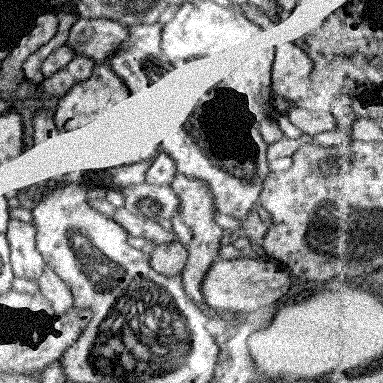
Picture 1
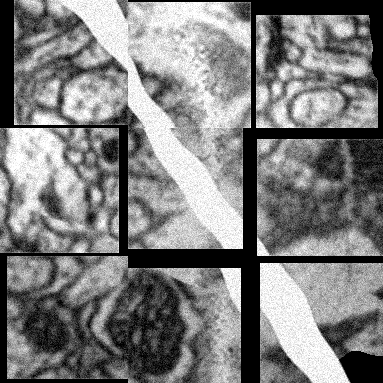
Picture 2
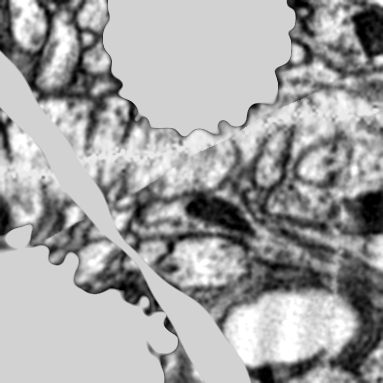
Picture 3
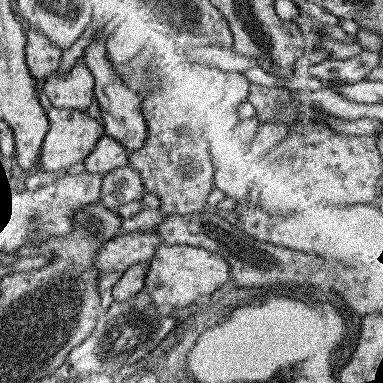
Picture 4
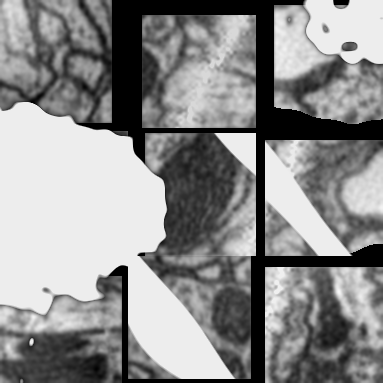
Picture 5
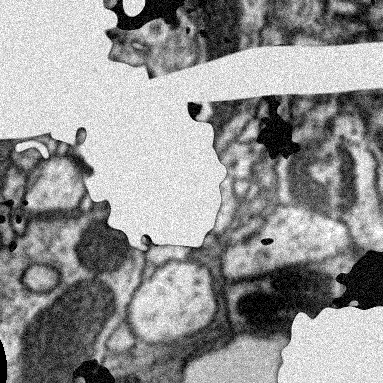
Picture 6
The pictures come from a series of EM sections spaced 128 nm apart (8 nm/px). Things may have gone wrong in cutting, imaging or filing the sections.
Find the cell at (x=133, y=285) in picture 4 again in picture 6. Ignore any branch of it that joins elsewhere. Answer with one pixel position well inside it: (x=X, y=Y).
(x=124, y=338)

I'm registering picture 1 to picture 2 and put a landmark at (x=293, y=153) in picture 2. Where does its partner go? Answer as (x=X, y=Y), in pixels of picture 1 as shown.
(x=291, y=224)

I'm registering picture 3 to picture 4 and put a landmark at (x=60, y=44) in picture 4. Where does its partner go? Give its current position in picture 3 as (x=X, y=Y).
(x=55, y=31)

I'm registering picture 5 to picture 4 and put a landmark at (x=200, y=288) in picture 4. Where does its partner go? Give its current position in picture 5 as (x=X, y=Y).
(x=251, y=115)

